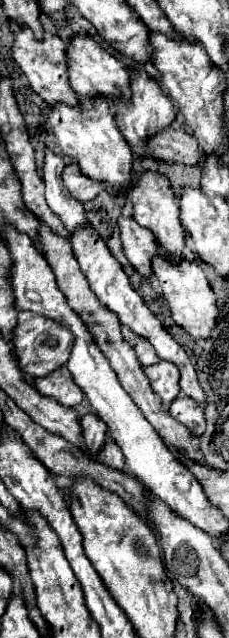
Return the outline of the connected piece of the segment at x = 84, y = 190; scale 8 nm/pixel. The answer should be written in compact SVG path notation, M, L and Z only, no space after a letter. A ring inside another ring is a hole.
M68 164L64 168L62 180L64 180L66 190L76 200L80 200L80 202L90 202L90 200L94 200L104 190L104 184L102 182L96 182L96 180L86 178L84 174L80 174L80 170L78 170L76 164Z

